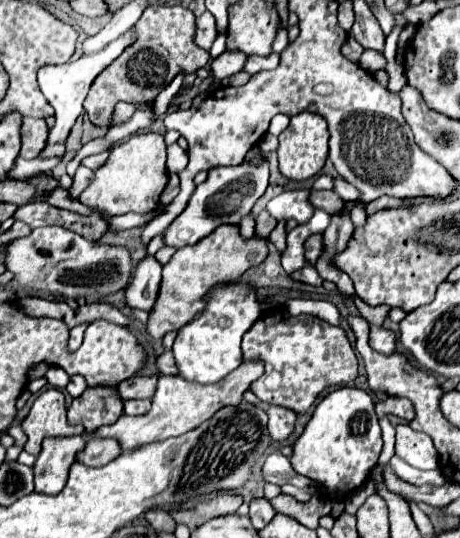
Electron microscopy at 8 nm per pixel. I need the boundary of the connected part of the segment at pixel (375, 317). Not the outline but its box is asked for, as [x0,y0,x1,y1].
[353,294,391,326]

